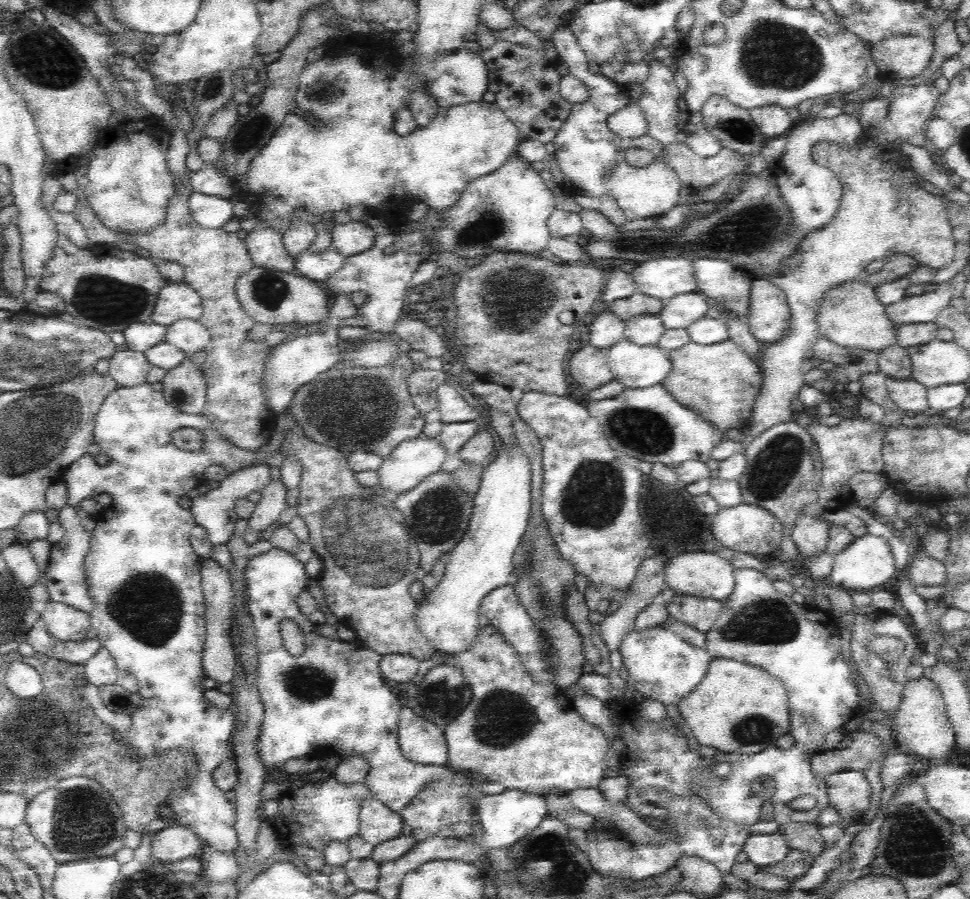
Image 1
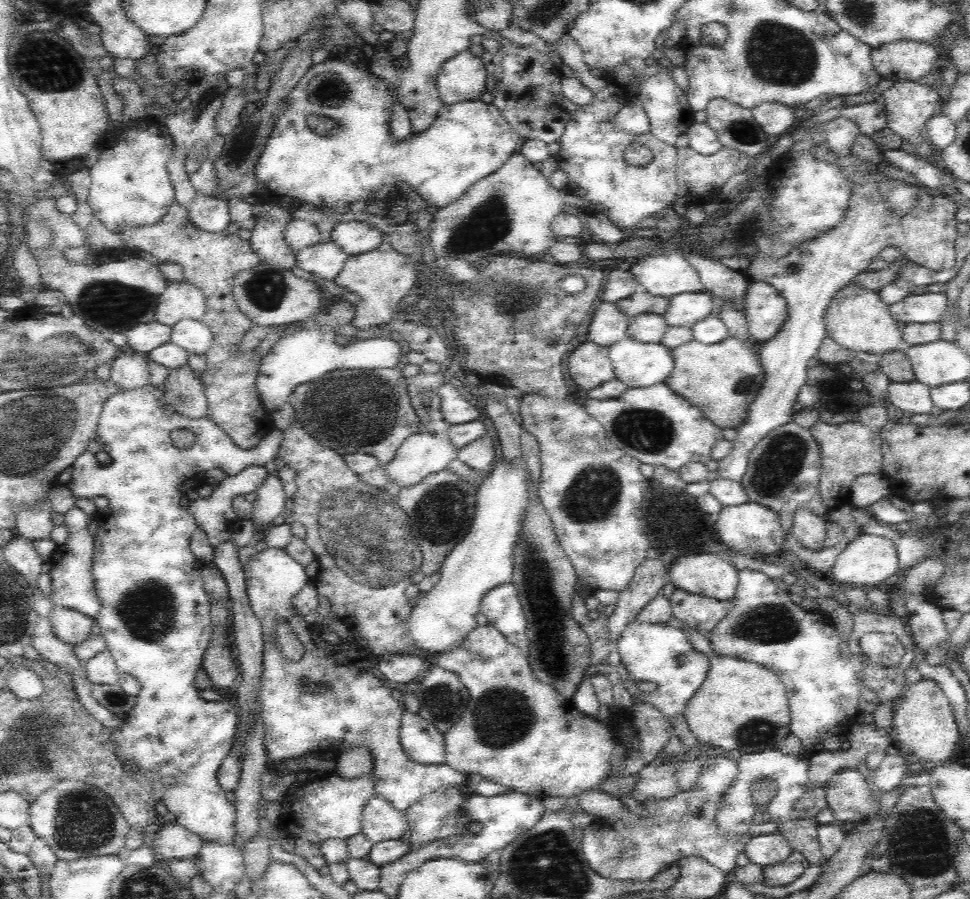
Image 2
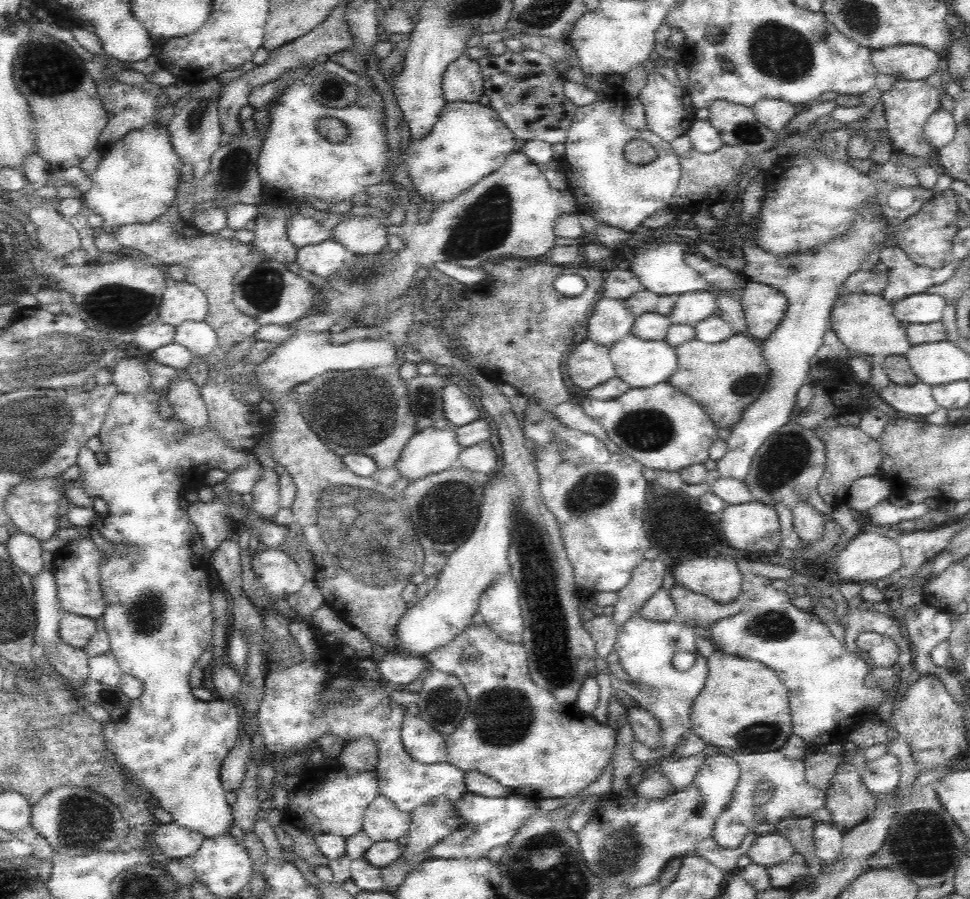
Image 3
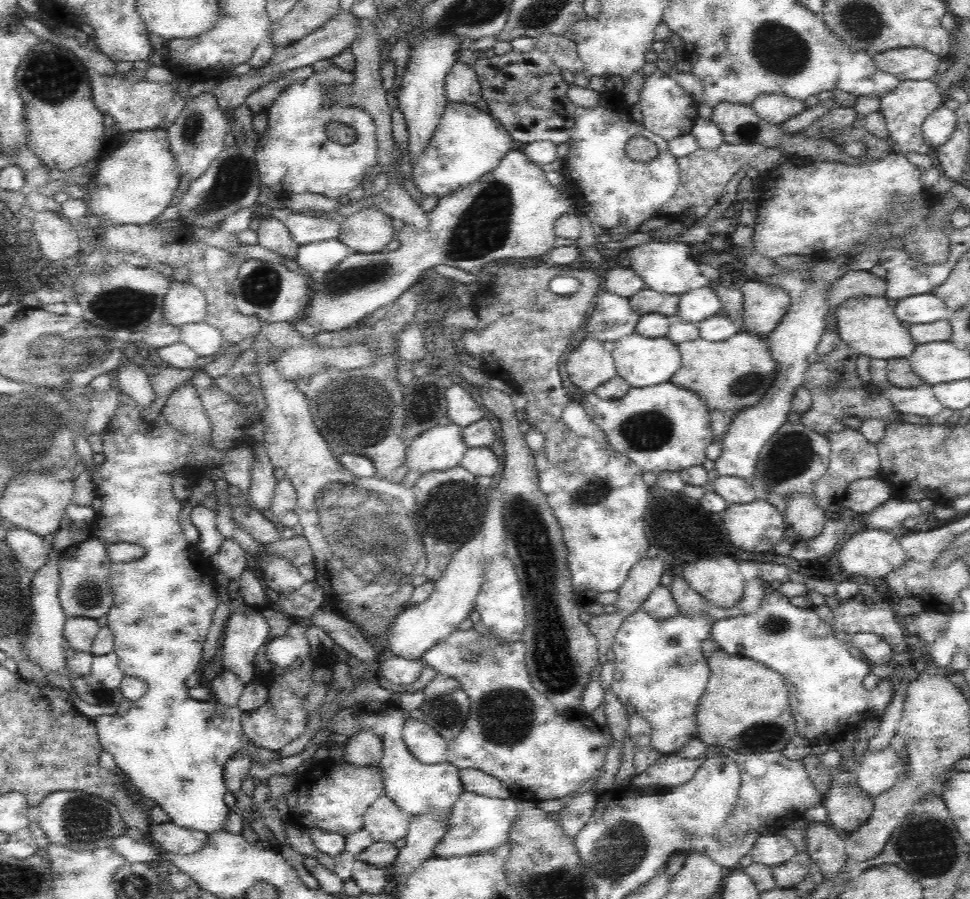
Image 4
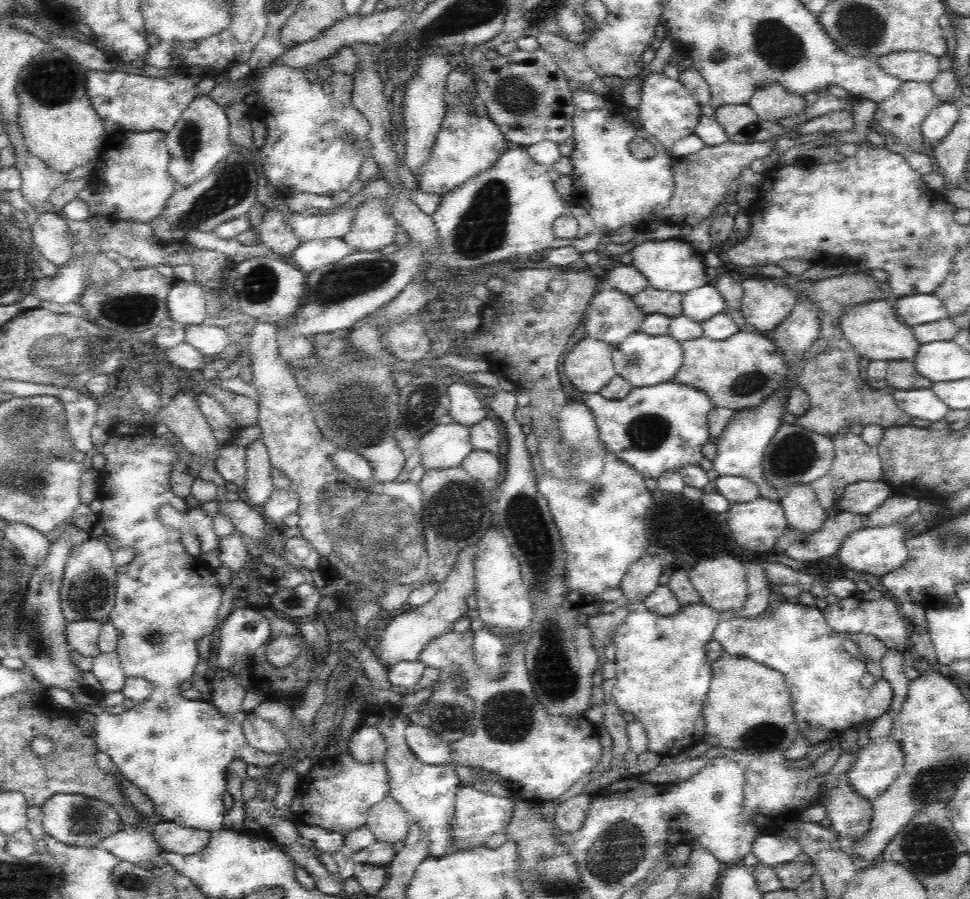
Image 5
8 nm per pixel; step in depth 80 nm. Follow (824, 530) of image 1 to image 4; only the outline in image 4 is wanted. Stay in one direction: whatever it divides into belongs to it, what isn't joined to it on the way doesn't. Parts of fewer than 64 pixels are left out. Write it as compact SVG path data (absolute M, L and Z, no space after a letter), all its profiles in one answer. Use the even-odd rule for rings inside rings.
M797 494L787 500L785 520L799 538L811 539L824 530L828 519L814 495Z

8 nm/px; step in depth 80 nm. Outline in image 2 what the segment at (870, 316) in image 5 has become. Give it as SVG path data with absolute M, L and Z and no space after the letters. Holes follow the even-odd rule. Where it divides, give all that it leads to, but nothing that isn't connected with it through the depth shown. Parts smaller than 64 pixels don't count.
M854 282L836 290L824 312L826 334L852 352L861 351L883 356L894 350L904 350L902 326L890 314L889 304L882 302L878 292L868 290Z

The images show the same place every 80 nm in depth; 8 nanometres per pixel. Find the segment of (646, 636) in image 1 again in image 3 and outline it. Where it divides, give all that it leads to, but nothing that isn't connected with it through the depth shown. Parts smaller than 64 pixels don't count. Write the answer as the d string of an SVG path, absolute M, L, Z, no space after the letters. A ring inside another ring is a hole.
M639 613L619 628L614 650L618 652L618 662L628 673L628 681L614 684L614 689L624 691L629 697L629 704L641 706L658 719L662 747L678 745L682 734L692 729L690 708L704 687L708 674L707 658L700 655L696 648L696 638L701 633L701 630L681 623L678 619L656 622L643 618ZM678 650L696 655L700 668L692 666L685 671L676 669L672 665L672 657Z

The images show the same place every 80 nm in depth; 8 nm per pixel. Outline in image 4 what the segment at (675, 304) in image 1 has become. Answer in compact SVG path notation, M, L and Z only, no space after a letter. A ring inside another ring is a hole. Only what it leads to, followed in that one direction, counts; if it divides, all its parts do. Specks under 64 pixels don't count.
M698 287L680 295L675 318L696 326L709 316L714 316L722 308L722 303L712 287Z

